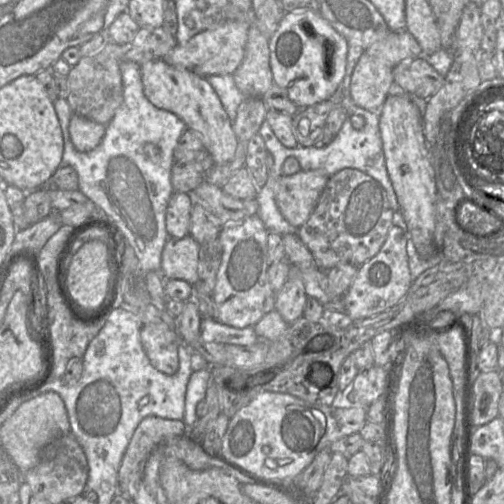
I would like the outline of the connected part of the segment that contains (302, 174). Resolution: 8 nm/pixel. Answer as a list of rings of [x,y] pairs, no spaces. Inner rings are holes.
[[[301,170],[277,180],[275,202],[289,224],[299,228],[308,220],[329,177],[321,170]]]

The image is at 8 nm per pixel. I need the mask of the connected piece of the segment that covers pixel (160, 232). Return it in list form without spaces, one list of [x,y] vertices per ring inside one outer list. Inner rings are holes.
[[[131,61],[120,64],[123,101],[111,121],[101,143],[90,152],[75,149],[69,135],[73,112],[66,99],[54,101],[64,141],[61,165],[72,166],[78,174],[78,190],[94,202],[114,223],[132,246],[144,274],[161,269],[161,255],[169,238],[166,230],[166,209],[174,189],[171,168],[174,149],[188,129],[174,113],[155,107],[144,95],[140,65]],[[146,145],[156,145],[159,159],[152,161],[145,154]]]

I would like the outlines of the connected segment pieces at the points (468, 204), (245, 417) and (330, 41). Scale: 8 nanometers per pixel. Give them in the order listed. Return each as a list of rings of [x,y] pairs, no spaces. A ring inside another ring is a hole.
[[[464,200],[456,210],[456,222],[460,228],[476,236],[487,236],[501,228],[501,220],[488,208],[471,200]]]
[[[261,392],[229,419],[222,439],[221,454],[242,470],[254,477],[269,481],[271,485],[294,485],[302,471],[311,464],[320,451],[330,448],[333,454],[334,446],[340,439],[363,428],[367,421],[367,407],[338,408],[332,405],[309,403],[287,393]],[[267,459],[271,459],[275,465],[267,466],[265,463]]]
[[[287,12],[269,39],[270,68],[274,84],[284,89],[298,108],[326,101],[343,81],[348,49],[347,40],[316,12]]]

